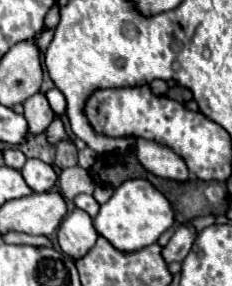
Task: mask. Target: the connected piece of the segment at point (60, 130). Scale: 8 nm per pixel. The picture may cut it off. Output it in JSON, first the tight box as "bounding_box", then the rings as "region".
{"bounding_box":[46,115,70,144],"region":[[[55,115],[53,121],[46,130],[47,137],[50,143],[57,144],[61,140],[70,140],[65,132],[64,124],[59,115]]]}

